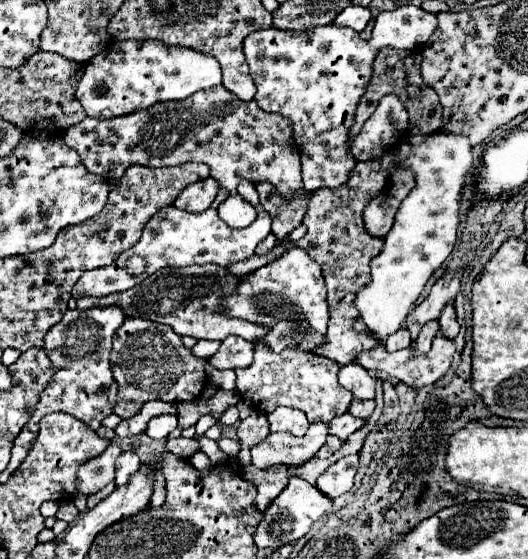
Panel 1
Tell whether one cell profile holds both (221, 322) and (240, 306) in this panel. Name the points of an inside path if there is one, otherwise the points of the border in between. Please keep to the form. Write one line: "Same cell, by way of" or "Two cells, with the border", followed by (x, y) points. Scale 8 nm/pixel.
Two cells, with the border (245, 277), (245, 280), (238, 286), (237, 295), (226, 300), (225, 311), (230, 316), (240, 317), (242, 320), (269, 325), (270, 332), (261, 340)

